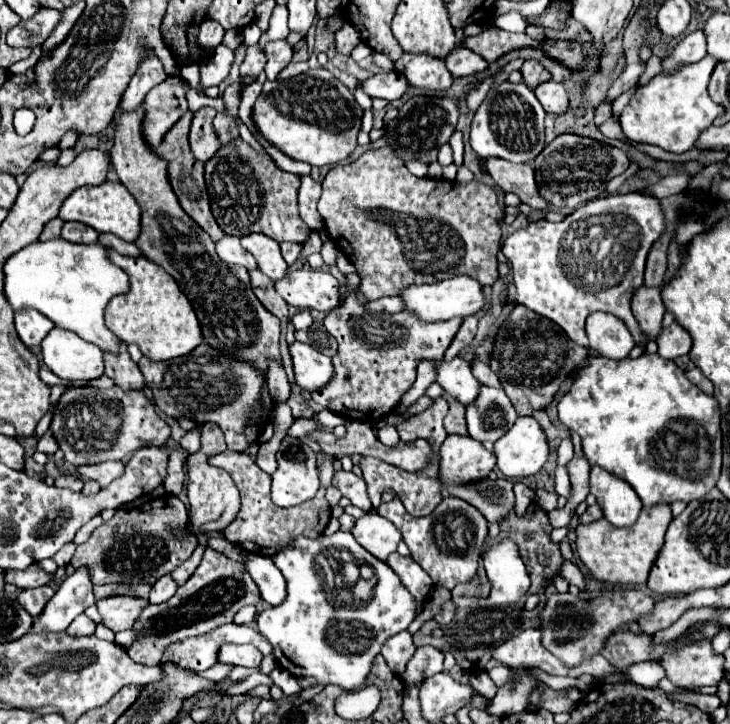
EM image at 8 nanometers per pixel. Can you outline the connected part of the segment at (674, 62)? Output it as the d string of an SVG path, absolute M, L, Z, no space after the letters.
M695 30L691 34L687 34L673 50L671 54L663 60L663 70L665 74L675 74L673 70L679 70L681 66L687 64L695 64L699 62L703 56L707 54L705 50L705 34L703 30Z

